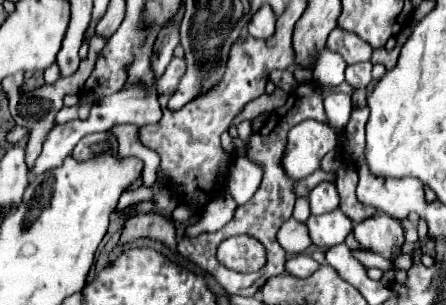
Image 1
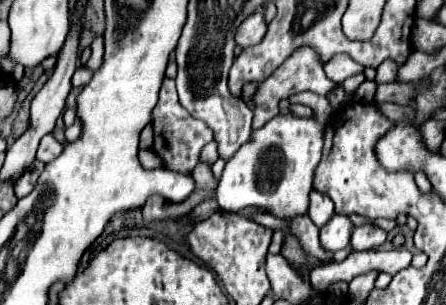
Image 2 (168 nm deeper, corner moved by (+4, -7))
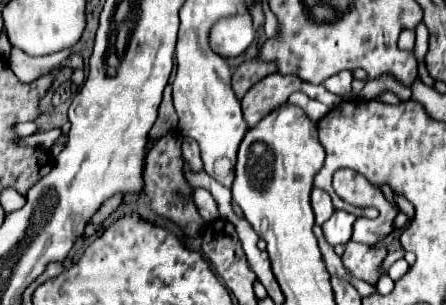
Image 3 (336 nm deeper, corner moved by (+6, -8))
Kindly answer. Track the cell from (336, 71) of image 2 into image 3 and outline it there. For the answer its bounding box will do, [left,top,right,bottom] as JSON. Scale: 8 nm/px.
[324,70,352,98]

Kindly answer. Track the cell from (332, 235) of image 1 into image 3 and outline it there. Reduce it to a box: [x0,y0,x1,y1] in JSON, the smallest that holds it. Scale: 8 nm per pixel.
[322,210,356,246]

